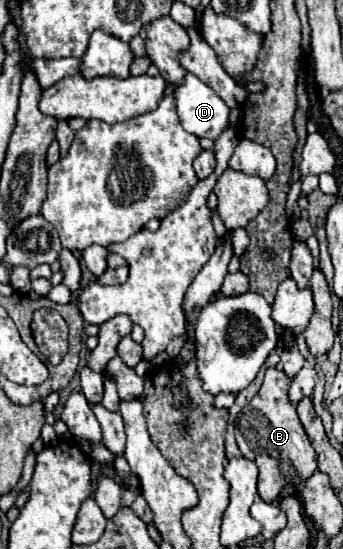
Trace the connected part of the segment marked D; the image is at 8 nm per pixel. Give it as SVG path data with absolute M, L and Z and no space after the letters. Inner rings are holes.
M186 74L184 80L174 92L182 128L198 138L216 140L230 126L230 108L194 74Z

